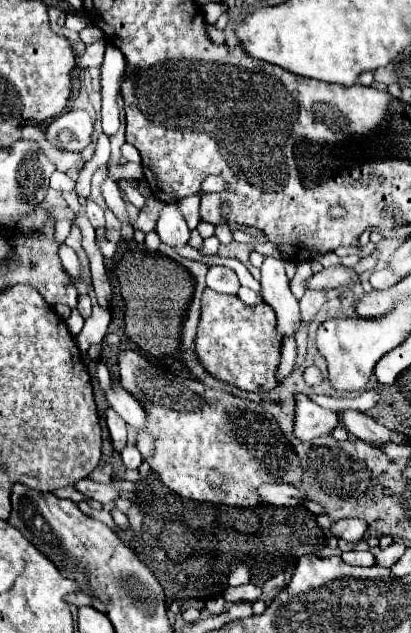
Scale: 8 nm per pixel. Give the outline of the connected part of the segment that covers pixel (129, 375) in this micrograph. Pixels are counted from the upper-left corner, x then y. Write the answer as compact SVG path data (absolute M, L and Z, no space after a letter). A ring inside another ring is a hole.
M123 351L119 355L119 381L127 391L133 391L147 415L147 431L153 437L153 457L149 461L151 469L159 473L163 485L173 489L177 495L193 499L193 501L209 501L209 503L223 503L235 507L251 507L259 503L255 497L255 489L261 483L301 483L303 469L299 465L299 457L295 455L293 447L283 437L277 421L273 415L267 413L261 405L239 399L229 393L213 391L199 381L173 375L149 359L141 357L135 351ZM211 469L219 471L225 477L225 485L221 489L211 489L207 477Z

